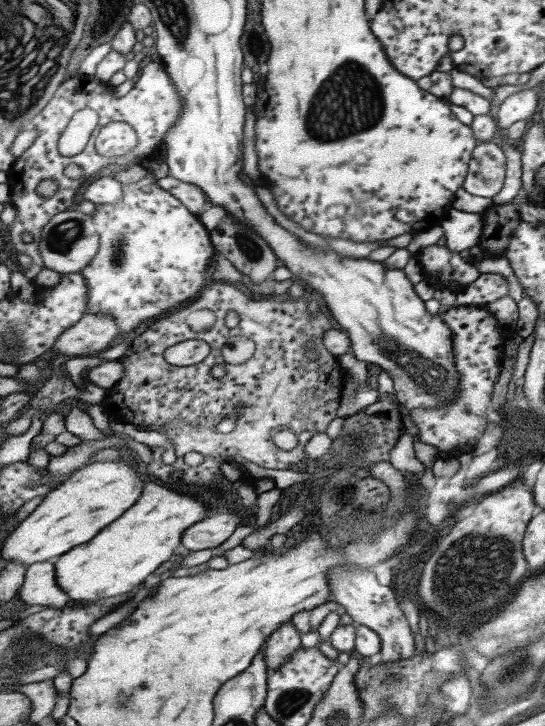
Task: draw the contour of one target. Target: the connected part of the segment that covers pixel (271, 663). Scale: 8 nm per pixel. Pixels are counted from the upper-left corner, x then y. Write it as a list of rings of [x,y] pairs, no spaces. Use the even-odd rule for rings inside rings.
[[[293,621],[283,624],[267,641],[268,668],[279,668],[301,646],[301,633]]]

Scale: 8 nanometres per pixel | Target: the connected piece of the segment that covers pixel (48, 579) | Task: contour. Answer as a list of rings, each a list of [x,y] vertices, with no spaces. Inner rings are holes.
[[[55,560],[45,561],[32,564],[27,571],[24,587],[18,592],[19,599],[17,604],[21,607],[28,604],[29,606],[51,606],[51,607],[65,607],[70,602],[70,596],[61,588],[58,581],[58,574],[56,573]]]

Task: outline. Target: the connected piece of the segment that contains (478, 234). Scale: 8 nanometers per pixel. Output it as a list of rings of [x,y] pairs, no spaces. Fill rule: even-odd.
[[[452,209],[441,225],[444,228],[444,245],[455,253],[463,253],[479,246],[485,230],[485,214]]]

